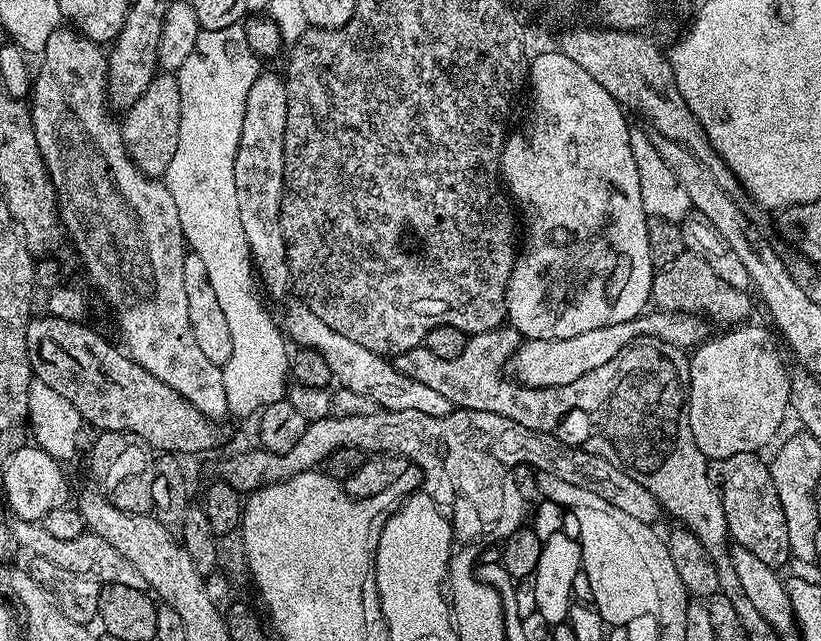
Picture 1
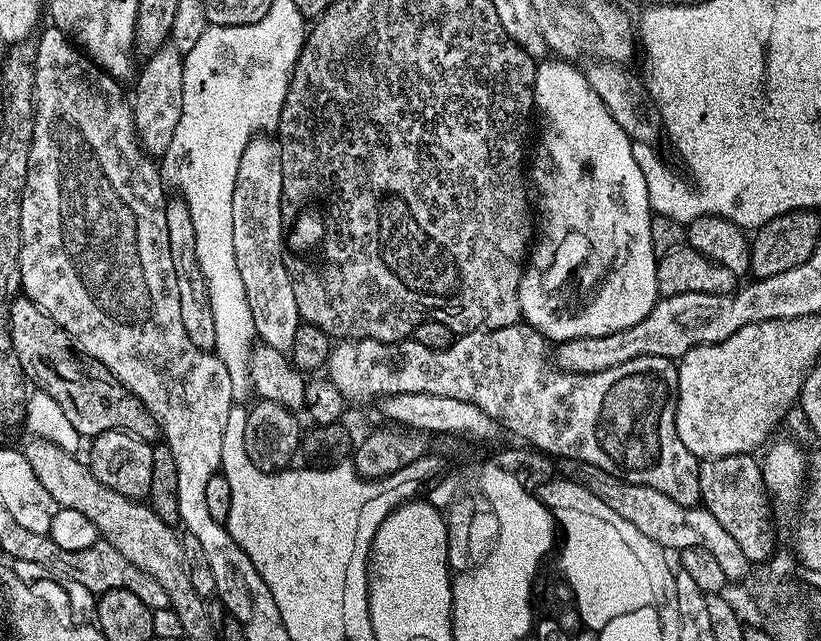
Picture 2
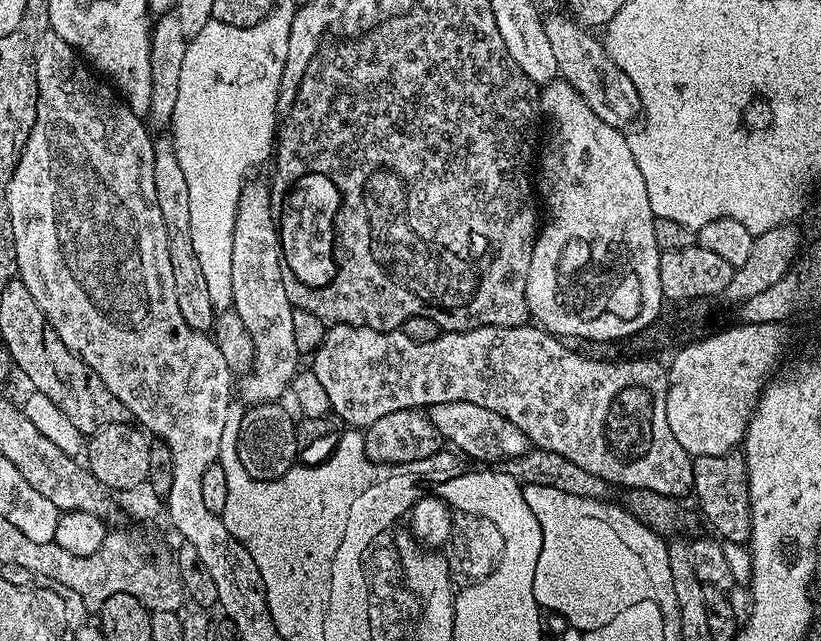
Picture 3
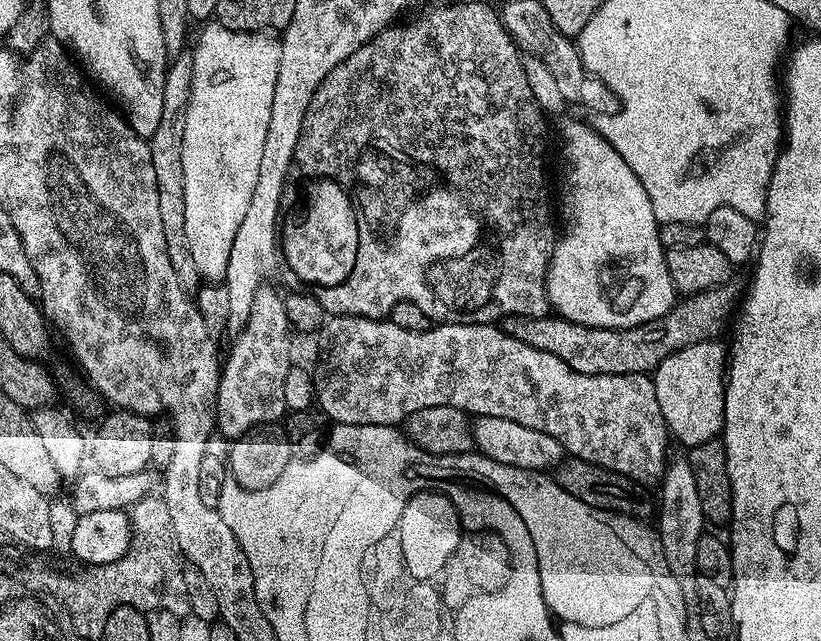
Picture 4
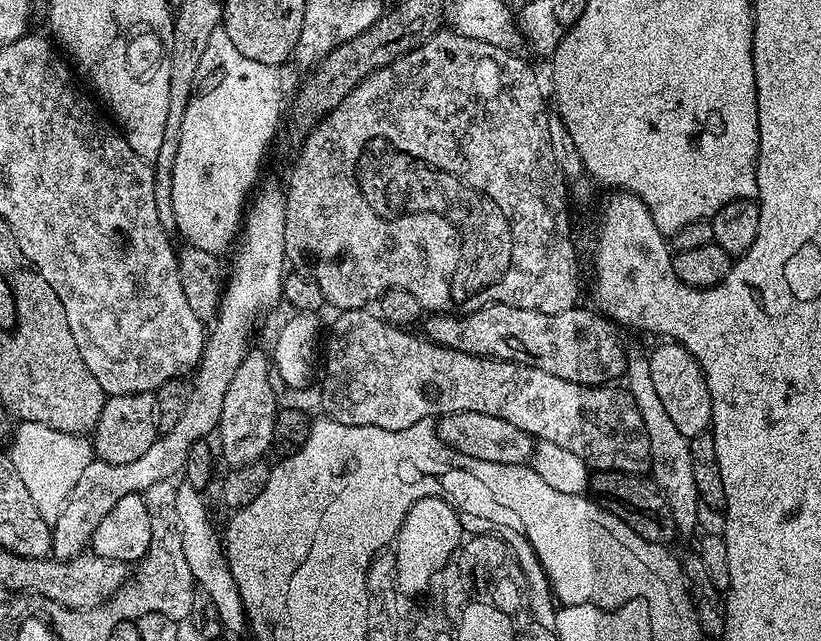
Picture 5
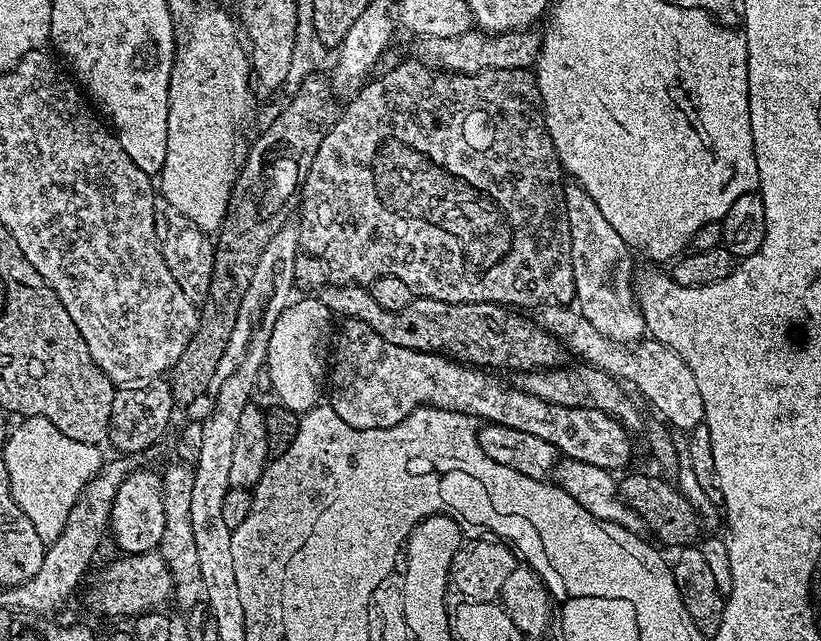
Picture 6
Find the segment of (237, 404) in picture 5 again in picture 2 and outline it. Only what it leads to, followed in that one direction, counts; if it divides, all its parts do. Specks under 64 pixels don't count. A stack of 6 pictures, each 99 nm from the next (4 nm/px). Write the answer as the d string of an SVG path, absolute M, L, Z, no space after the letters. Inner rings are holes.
M257 134L252 141L242 150L242 162L238 162L238 178L234 182L234 258L238 258L238 274L242 274L242 286L246 286L246 298L250 302L250 312L254 318L256 335L265 345L273 347L285 354L291 353L294 346L294 334L300 329L302 323L298 302L294 302L294 286L288 273L288 268L284 264L284 223L282 222L282 150L280 141L272 134Z

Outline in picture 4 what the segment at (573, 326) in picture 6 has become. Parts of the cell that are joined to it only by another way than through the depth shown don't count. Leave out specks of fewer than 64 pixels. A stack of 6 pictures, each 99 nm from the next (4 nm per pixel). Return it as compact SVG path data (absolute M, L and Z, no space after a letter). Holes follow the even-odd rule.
M713 338L686 346L686 350L670 354L656 367L654 379L662 418L669 433L675 439L677 436L684 446L717 439L724 427L724 381L730 356L720 342Z

